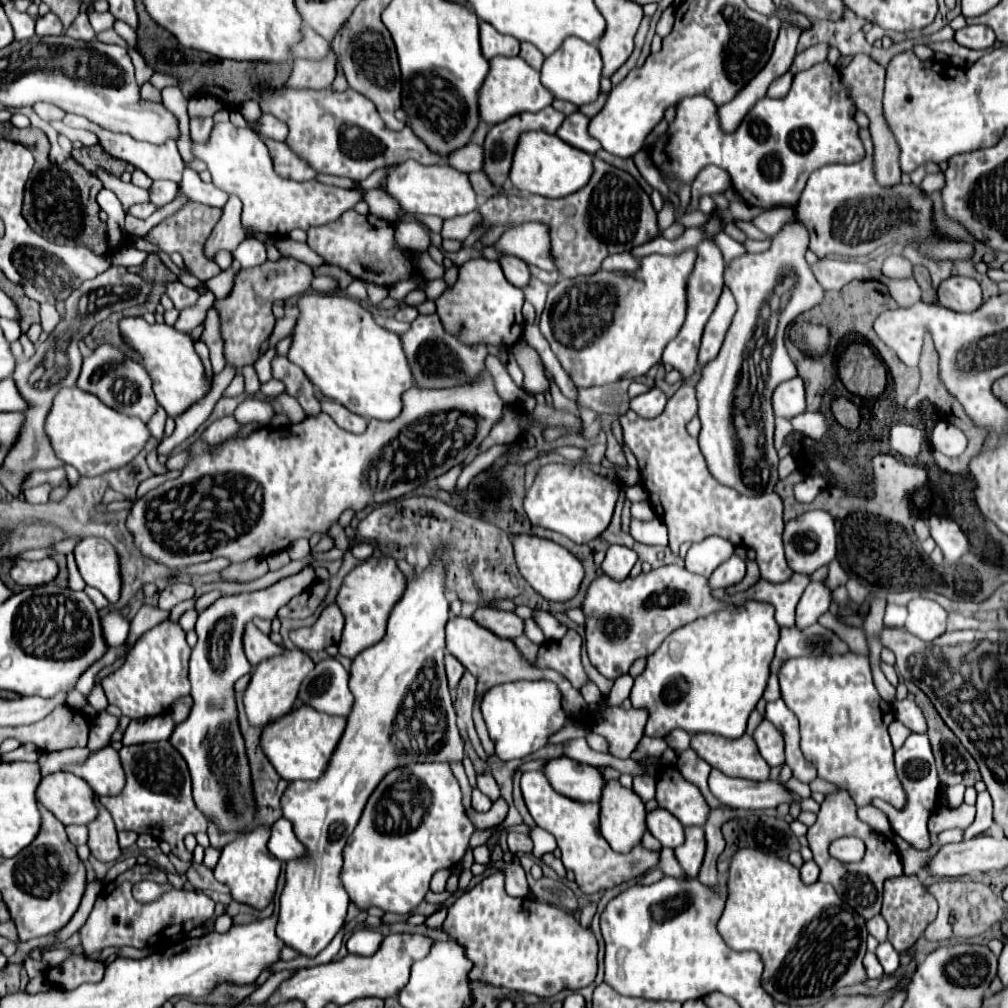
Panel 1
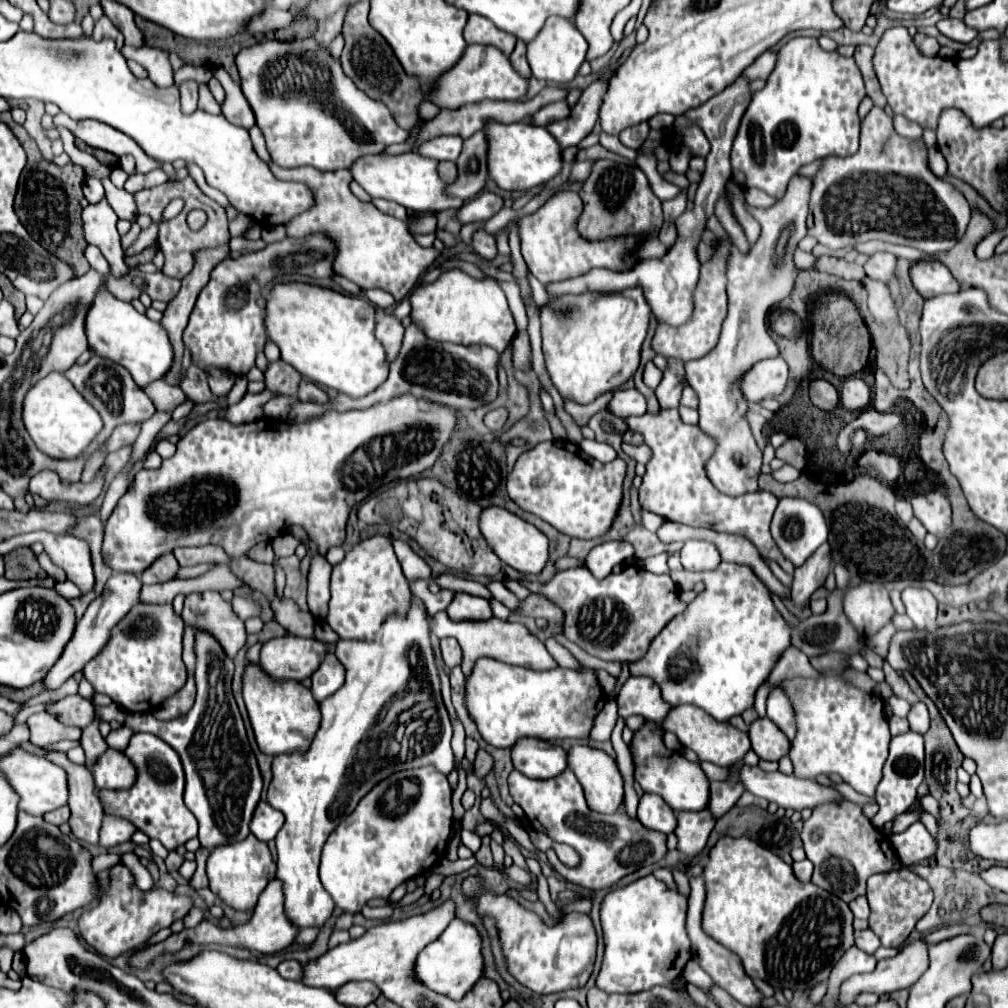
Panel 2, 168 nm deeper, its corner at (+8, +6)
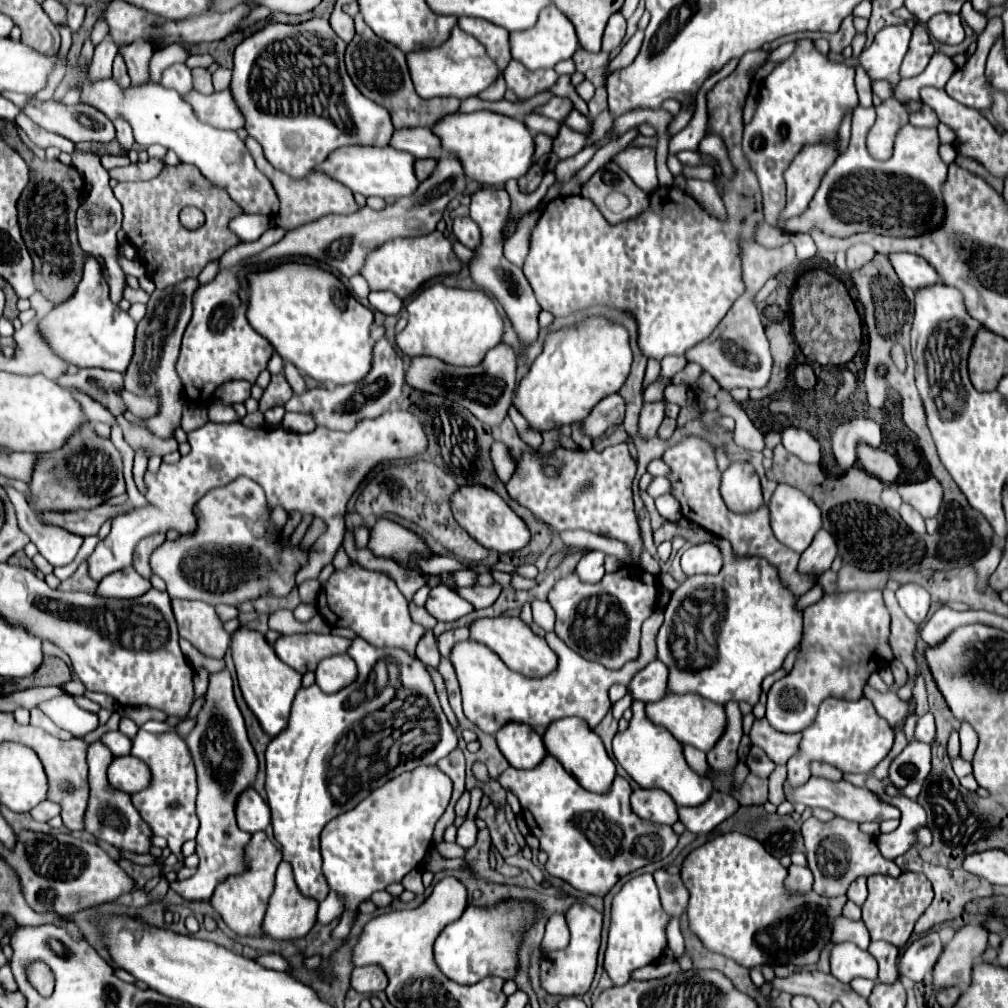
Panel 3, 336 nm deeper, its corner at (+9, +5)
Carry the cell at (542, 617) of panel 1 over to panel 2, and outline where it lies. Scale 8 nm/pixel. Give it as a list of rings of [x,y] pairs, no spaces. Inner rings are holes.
[[[489,582],[487,584],[487,590],[491,592],[491,596],[495,600],[499,600],[503,606],[507,606],[509,610],[517,610],[519,608],[519,600],[515,594],[511,594],[501,582]]]

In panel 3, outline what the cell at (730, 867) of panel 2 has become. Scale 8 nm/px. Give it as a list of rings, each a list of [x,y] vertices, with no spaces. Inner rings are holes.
[[[742,833],[718,835],[706,845],[694,849],[682,865],[682,881],[690,891],[690,929],[710,951],[726,955],[746,969],[760,965],[784,965],[794,971],[796,967],[816,965],[820,961],[822,949],[832,943],[832,927],[834,921],[842,915],[846,895],[828,899],[810,891],[804,897],[802,893],[792,893],[786,889],[786,877],[786,867],[782,867],[782,863],[772,857],[760,841]]]

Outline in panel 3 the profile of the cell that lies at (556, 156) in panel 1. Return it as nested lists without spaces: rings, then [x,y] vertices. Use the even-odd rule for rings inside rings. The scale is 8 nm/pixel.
[[[492,111],[452,113],[432,125],[432,131],[440,137],[440,141],[444,141],[446,151],[456,153],[460,161],[464,161],[468,177],[482,185],[502,187],[510,179],[524,177],[534,163],[534,133],[528,131],[520,119]]]

